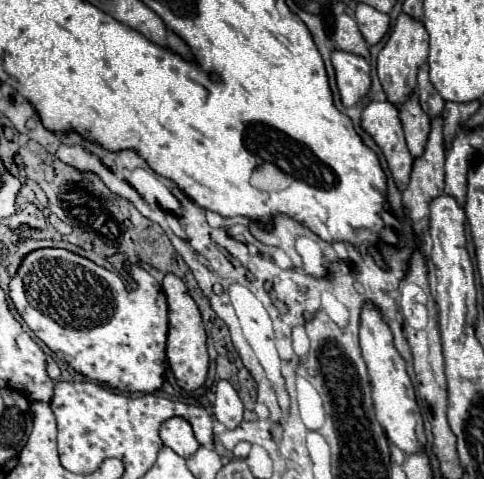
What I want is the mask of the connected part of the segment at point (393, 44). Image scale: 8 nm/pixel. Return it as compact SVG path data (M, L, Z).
M401 12L387 44L383 46L383 50L379 52L379 58L377 58L379 80L383 84L387 100L391 100L395 106L405 102L407 96L417 88L417 70L427 60L427 50L429 50L429 34L427 34L423 22Z

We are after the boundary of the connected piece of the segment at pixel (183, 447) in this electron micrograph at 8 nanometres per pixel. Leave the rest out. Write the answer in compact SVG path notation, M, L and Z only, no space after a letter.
M171 418L165 424L161 424L159 436L167 448L175 450L183 458L189 458L199 448L199 442L193 436L191 424L183 418Z

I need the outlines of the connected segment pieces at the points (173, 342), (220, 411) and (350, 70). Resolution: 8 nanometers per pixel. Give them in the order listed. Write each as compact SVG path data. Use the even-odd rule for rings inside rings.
M167 274L163 280L163 290L169 304L169 336L167 336L167 360L175 374L179 388L187 392L195 392L203 386L209 370L209 356L207 356L207 334L205 324L201 320L201 312L195 300L189 296L187 286L175 274Z
M219 380L215 388L213 414L227 428L237 428L243 420L243 402L235 388L227 380Z
M335 50L331 54L331 62L337 76L337 88L343 100L343 106L355 106L371 88L369 64L363 56Z

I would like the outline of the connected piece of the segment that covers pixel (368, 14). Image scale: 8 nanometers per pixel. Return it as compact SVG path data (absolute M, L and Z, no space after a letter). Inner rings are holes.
M359 4L355 10L355 18L359 24L359 30L367 44L377 44L389 30L389 16L383 12L377 12L375 8L367 4Z

